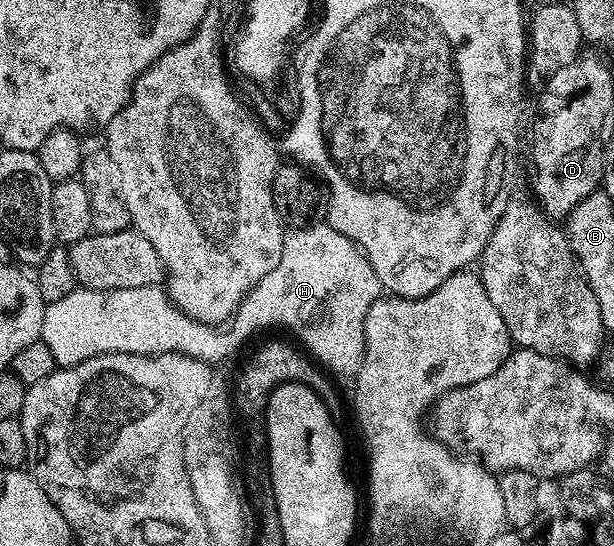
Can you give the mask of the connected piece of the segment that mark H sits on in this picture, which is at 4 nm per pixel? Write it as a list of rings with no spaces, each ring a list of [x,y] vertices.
[[[308,223],[295,226],[284,235],[281,262],[261,278],[255,289],[247,293],[239,303],[239,309],[229,321],[229,326],[202,324],[189,318],[168,298],[162,287],[126,288],[98,292],[92,288],[80,287],[71,292],[61,302],[53,302],[43,309],[43,335],[45,346],[53,354],[56,365],[71,368],[91,356],[110,352],[128,352],[142,356],[156,356],[159,352],[180,352],[198,360],[216,362],[231,356],[254,332],[262,328],[288,328],[293,335],[299,336],[298,343],[314,356],[324,369],[336,372],[339,376],[354,377],[363,361],[365,342],[365,318],[373,302],[381,295],[381,285],[373,266],[358,244],[353,243],[345,234],[332,232],[331,225]]]

